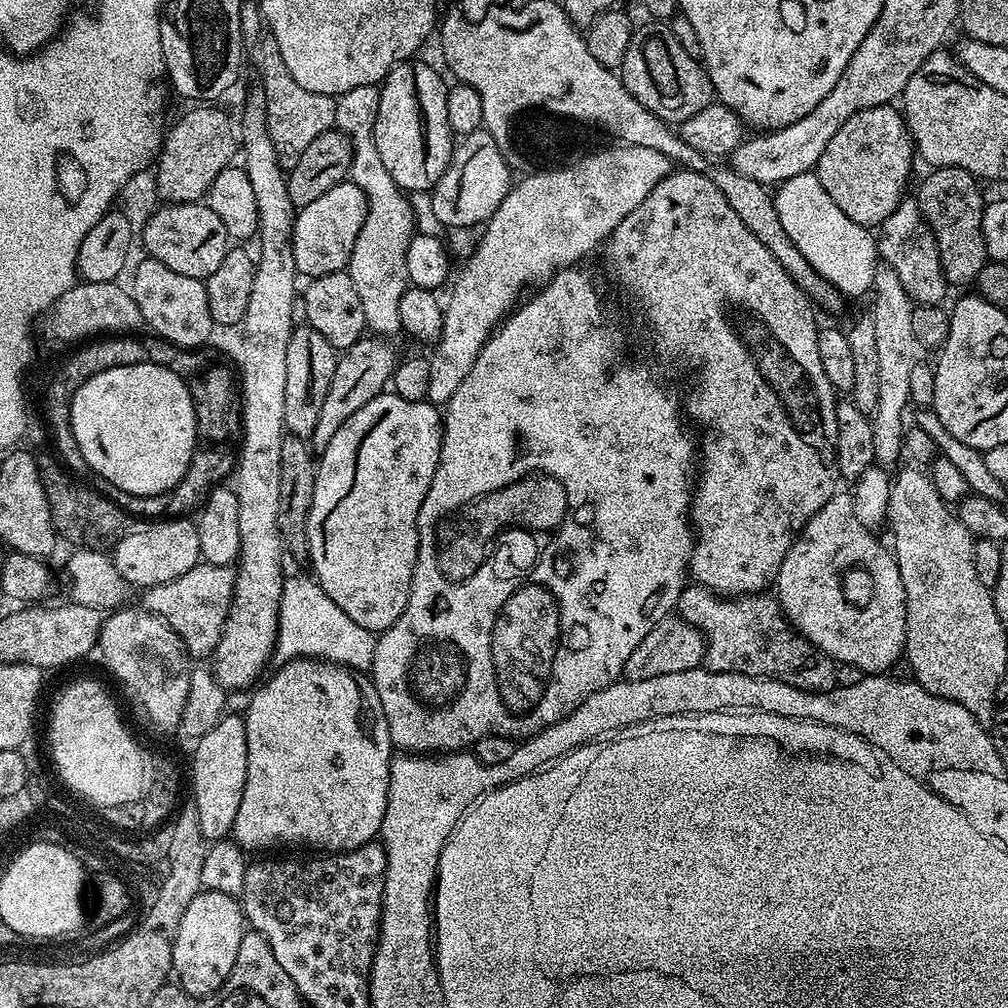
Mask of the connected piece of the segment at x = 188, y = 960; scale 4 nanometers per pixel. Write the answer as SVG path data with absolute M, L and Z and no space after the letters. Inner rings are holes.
M201 890L186 906L172 944L172 967L175 979L192 998L203 998L217 992L228 980L238 958L238 946L246 931L244 909L237 897L226 893Z

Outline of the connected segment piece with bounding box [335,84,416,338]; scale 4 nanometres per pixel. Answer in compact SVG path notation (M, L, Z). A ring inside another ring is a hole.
M377 85L354 86L354 90L346 90L346 94L336 97L335 127L345 132L352 143L352 161L348 175L351 183L357 184L366 194L366 218L362 222L362 230L358 230L358 238L354 238L354 250L348 259L347 274L350 282L354 282L355 289L362 301L364 321L367 327L384 338L394 336L401 331L398 307L402 294L410 286L406 274L406 246L410 246L416 232L416 220L412 216L412 205L403 188L399 188L390 178L386 165L378 155L378 146L374 146L374 122L378 118L378 102L380 90Z

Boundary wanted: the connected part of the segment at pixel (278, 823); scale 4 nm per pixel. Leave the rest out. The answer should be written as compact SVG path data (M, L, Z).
M301 658L287 661L280 668L268 681L265 679L251 693L253 696L252 701L248 704L248 712L243 713L244 729L246 730L246 770L242 773L244 797L238 806L238 814L232 823L231 839L244 850L272 848L277 840L280 844L317 844L320 847L317 849L328 854L349 852L363 844L373 843L379 837L380 827L386 814L388 787L390 786L390 766L394 755L394 745L390 738L388 723L384 717L384 707L378 698L376 687L372 685L371 679L363 671L345 668L343 664L330 664L327 660Z

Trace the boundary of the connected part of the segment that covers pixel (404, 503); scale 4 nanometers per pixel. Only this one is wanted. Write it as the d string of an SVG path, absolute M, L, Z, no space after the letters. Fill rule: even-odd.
M377 398L366 402L366 406L362 410L358 410L356 416L350 417L348 423L342 426L342 430L338 434L334 434L330 446L326 446L326 450L322 454L324 465L321 463L316 469L316 489L314 490L313 505L309 510L306 555L308 560L312 559L312 564L316 567L314 579L320 588L326 590L326 594L330 594L330 598L334 598L334 602L338 602L338 606L342 606L342 610L346 610L346 614L350 614L350 618L354 618L354 622L358 626L362 626L374 634L385 632L388 626L396 621L397 616L402 614L404 605L410 598L412 566L418 558L418 546L420 545L420 535L416 529L418 510L420 503L426 498L428 482L434 478L436 473L436 457L438 455L437 409L430 406L427 400L384 399Z

